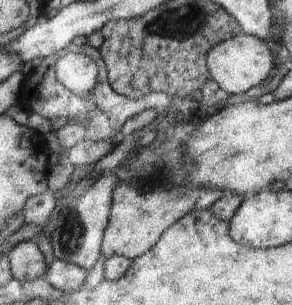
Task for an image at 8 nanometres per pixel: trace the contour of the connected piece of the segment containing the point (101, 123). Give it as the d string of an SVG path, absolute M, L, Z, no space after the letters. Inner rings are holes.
M90 43L67 45L63 51L49 55L41 60L41 64L34 66L28 71L27 80L23 82L23 87L19 92L19 105L25 111L32 111L49 120L53 118L72 118L73 123L64 125L58 132L61 145L68 150L73 149L82 141L101 141L108 139L120 139L120 131L125 127L125 123L129 119L133 119L135 115L143 113L145 109L156 109L159 113L164 113L167 108L173 105L173 98L167 92L150 93L147 97L133 99L121 95L112 86L109 78L108 63L100 49L93 47ZM80 52L89 55L97 60L100 65L100 76L97 87L87 97L81 97L71 92L58 79L57 67L58 61L67 53Z

